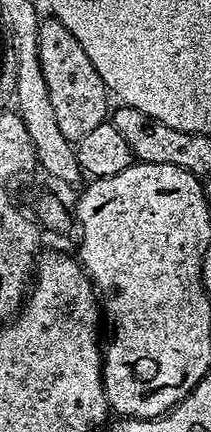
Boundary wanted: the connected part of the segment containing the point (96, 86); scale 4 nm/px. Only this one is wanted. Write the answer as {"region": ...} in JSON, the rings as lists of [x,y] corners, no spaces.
{"region":[[[53,16],[38,23],[38,47],[40,48],[40,66],[44,68],[44,80],[48,83],[48,96],[52,99],[52,108],[56,112],[56,124],[60,132],[69,142],[77,143],[92,128],[107,121],[106,98],[108,91],[104,80],[100,80],[100,72],[92,68],[92,60],[84,48],[80,48],[80,40],[60,24]]]}

